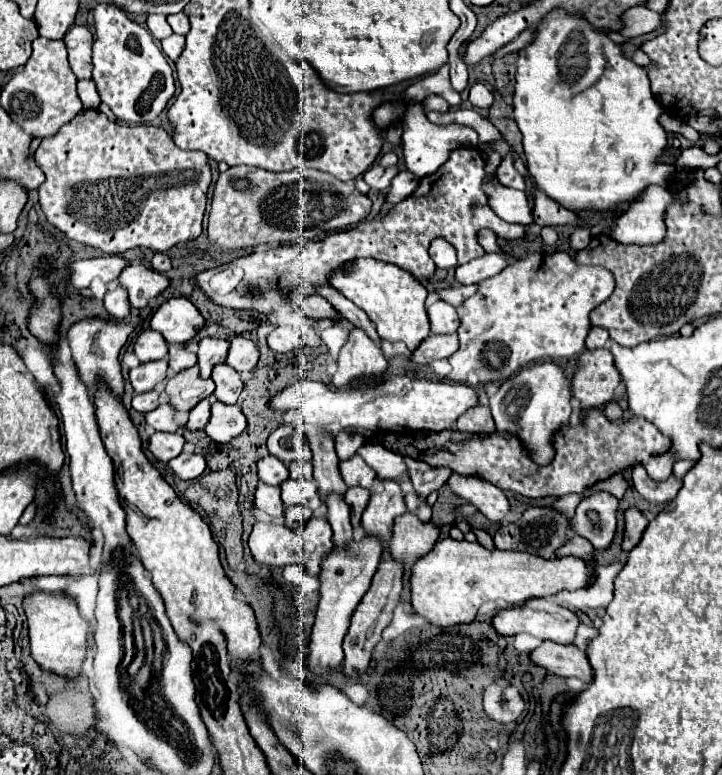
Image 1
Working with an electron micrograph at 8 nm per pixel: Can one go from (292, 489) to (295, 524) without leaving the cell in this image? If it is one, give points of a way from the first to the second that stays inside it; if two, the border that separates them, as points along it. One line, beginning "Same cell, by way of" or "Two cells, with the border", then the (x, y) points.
Two cells, with the border (285, 508), (291, 506), (304, 506), (308, 507), (308, 509), (311, 509), (314, 513)

